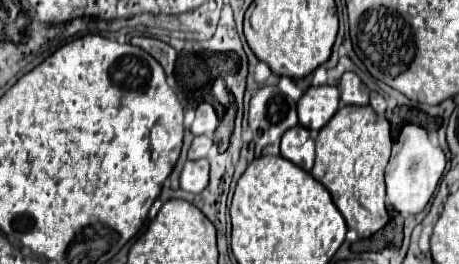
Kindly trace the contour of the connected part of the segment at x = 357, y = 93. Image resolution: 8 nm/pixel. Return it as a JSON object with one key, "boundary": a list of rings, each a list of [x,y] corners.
{"boundary":[[[344,73],[340,81],[340,99],[346,105],[368,105],[368,87],[356,73]]]}

